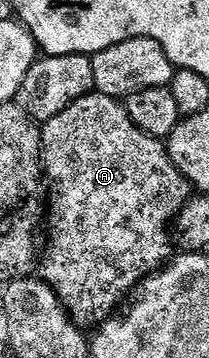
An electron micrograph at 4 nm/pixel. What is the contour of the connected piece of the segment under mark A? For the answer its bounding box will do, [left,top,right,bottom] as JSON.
[41,93,193,328]

